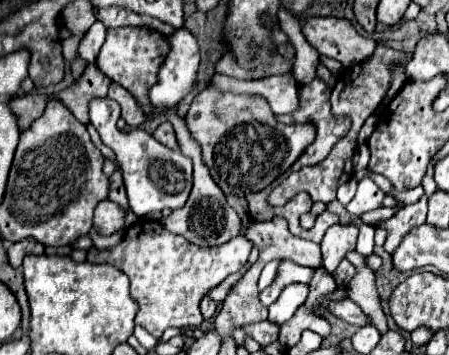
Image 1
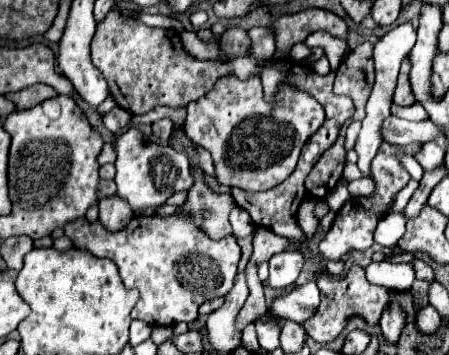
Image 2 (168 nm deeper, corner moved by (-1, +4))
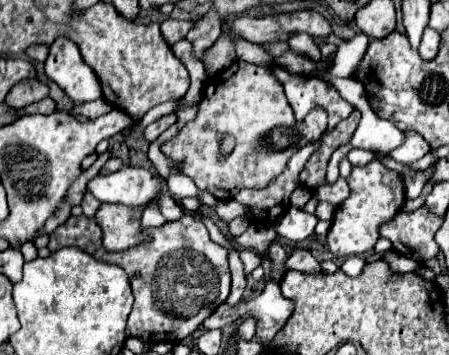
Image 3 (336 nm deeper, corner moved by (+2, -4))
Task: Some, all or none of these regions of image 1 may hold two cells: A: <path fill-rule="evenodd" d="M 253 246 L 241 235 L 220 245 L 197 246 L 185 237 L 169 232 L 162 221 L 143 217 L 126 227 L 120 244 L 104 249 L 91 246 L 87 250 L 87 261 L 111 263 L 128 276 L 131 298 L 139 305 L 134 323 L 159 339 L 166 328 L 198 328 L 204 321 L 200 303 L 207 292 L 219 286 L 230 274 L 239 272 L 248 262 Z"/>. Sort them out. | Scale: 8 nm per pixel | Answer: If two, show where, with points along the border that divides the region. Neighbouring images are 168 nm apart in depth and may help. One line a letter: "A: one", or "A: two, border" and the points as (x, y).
A: one

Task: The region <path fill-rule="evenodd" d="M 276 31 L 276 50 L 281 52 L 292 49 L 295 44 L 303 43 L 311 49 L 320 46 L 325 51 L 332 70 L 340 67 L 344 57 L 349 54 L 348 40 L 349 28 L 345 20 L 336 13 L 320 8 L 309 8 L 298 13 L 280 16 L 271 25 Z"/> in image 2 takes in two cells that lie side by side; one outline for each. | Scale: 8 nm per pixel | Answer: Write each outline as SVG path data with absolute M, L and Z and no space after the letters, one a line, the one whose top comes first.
M309 8L280 16L271 27L276 31L276 50L281 52L292 49L295 44L303 43L312 32L323 31L345 41L348 40L349 32L341 16L320 8Z
M323 31L310 33L303 44L311 49L316 48L316 46L323 48L326 53L325 57L329 60L331 69L334 71L340 67L344 57L349 54L349 47L345 40L335 38L335 36Z

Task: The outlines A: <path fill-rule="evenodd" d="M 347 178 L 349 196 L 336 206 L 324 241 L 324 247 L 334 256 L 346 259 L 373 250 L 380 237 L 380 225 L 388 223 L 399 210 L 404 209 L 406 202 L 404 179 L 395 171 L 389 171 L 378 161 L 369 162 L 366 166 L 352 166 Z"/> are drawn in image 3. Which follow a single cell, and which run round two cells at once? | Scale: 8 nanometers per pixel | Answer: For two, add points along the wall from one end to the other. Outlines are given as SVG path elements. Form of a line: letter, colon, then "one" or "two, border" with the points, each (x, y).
A: one

